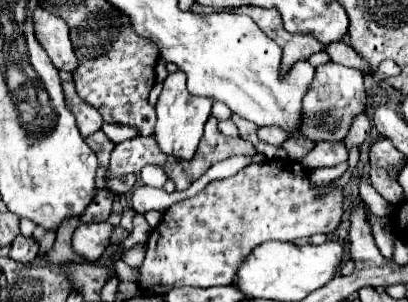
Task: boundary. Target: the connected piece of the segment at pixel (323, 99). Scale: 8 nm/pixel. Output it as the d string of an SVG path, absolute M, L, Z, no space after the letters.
M324 63L316 67L314 81L304 95L304 107L302 107L302 135L310 141L342 141L348 133L350 119L358 113L362 113L366 97L364 87L364 75L358 69L342 67L338 63Z

